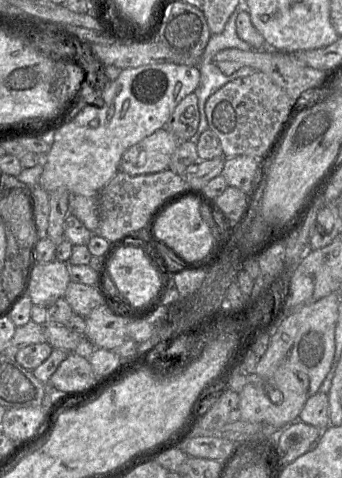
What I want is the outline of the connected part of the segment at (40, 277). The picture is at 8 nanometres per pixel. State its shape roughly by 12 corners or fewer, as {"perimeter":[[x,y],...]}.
{"perimeter":[[68,262],[38,263],[27,295],[48,307],[64,297]]}

